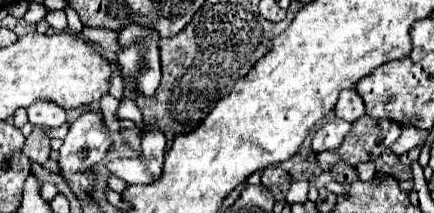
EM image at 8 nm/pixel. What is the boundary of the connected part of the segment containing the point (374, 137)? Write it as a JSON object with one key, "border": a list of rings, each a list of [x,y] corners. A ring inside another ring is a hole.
{"border":[[[365,116],[363,122],[363,118],[359,118],[353,125],[349,140],[345,140],[345,144],[341,146],[341,152],[321,152],[315,156],[317,164],[321,166],[321,170],[329,170],[339,160],[347,164],[375,160],[399,138],[401,132],[399,128],[401,128],[399,124],[391,122],[391,139],[389,139],[389,126],[385,120]],[[355,126],[359,126],[359,140],[355,136]]]}

